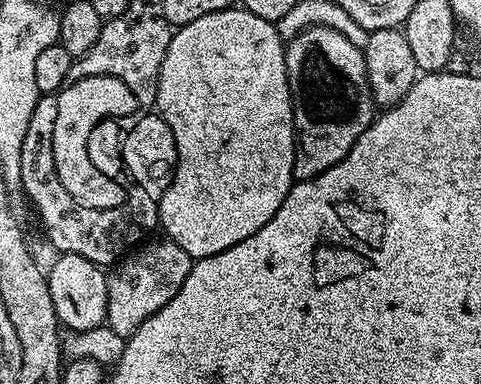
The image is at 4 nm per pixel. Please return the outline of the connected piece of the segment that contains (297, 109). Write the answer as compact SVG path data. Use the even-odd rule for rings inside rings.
M310 25L295 34L287 42L284 58L292 92L292 127L296 135L292 175L296 181L308 181L346 159L350 147L354 147L362 131L372 124L372 88L366 75L363 48L325 25Z

